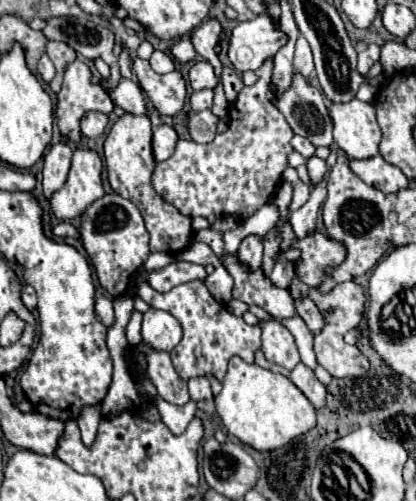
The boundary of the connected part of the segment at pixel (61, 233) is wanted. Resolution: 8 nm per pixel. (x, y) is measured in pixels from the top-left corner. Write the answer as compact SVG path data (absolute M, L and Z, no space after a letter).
M58 223L52 233L56 237L78 237L78 229L72 225L72 223Z

